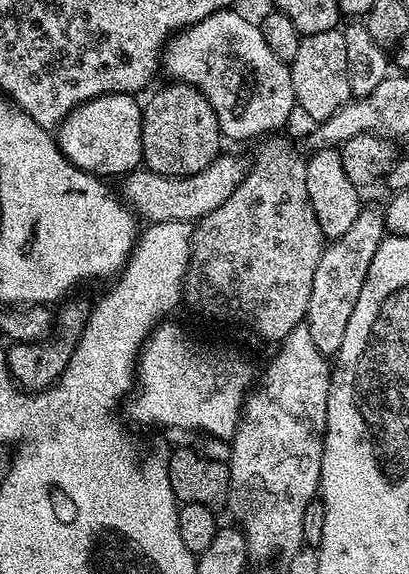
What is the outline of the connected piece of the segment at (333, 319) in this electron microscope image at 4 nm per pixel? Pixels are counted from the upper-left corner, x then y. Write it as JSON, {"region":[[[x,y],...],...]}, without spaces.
{"region":[[[364,207],[361,208],[358,219],[354,219],[354,227],[350,227],[346,235],[325,244],[324,254],[318,259],[318,271],[314,271],[314,287],[310,287],[306,318],[308,330],[314,338],[314,347],[318,347],[324,357],[335,358],[342,347],[346,323],[350,323],[354,303],[358,303],[358,295],[362,295],[362,283],[366,283],[370,263],[374,263],[374,251],[378,251],[385,236],[383,212],[379,208]]]}

